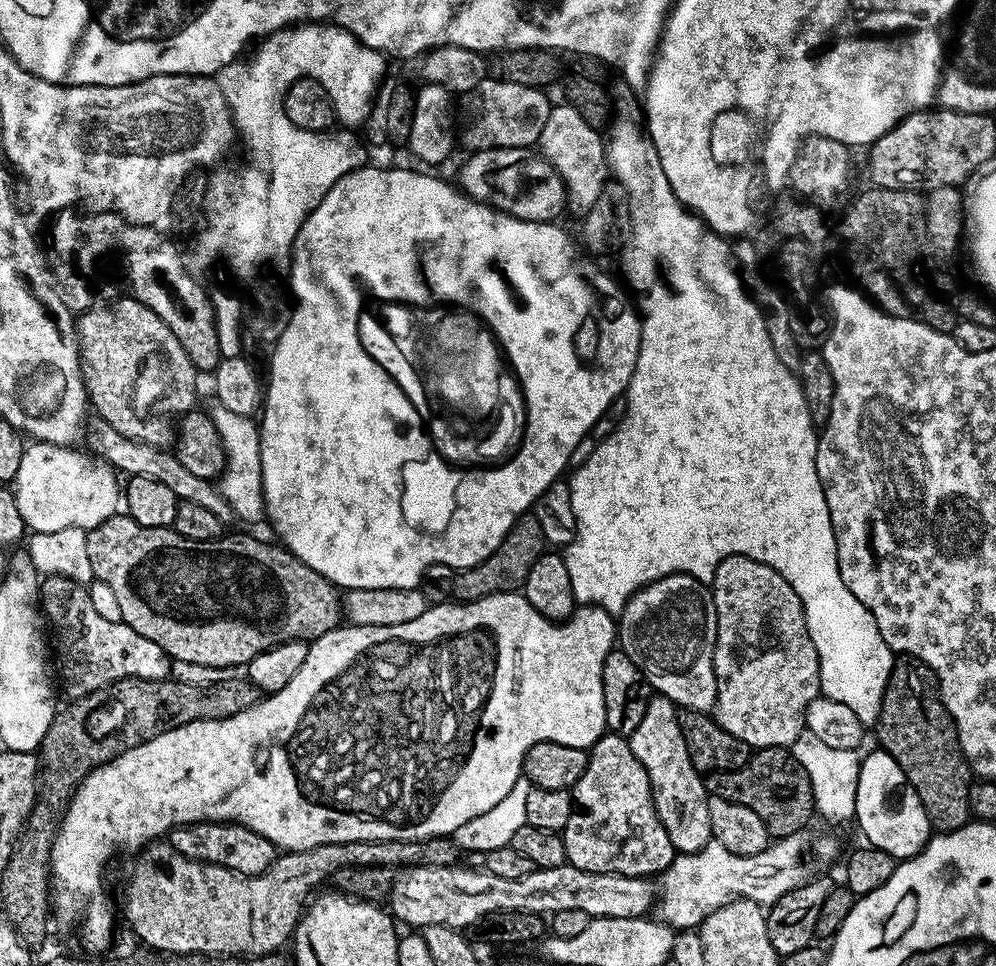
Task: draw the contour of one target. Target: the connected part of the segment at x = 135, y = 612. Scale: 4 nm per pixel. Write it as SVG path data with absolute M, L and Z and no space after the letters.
M117 514L106 518L98 526L87 529L86 551L90 557L92 575L97 580L101 580L110 590L114 590L114 595L122 609L122 621L133 627L134 630L142 634L143 638L148 638L155 645L160 646L165 655L171 657L173 661L181 660L184 664L197 664L200 668L236 668L247 666L258 654L270 650L279 644L285 644L291 640L303 640L305 642L315 642L322 634L330 630L341 627L342 624L342 596L335 584L332 584L318 570L310 570L306 562L302 562L289 552L287 548L279 543L267 544L264 540L255 540L252 536L231 536L225 534L219 540L210 542L194 542L190 538L182 538L176 529L155 528L154 526L142 526L134 522L134 518L127 514Z

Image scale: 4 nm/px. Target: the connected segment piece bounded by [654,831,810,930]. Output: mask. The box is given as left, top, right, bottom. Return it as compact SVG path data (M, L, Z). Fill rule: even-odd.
M807 831L795 832L789 836L769 843L762 854L739 856L726 846L715 842L707 844L697 852L685 852L677 855L671 864L663 869L658 880L658 888L664 891L664 901L654 908L655 919L673 930L696 930L700 923L714 910L737 898L753 900L761 906L771 906L778 898L790 890L800 887L809 879L810 873L804 865L804 851L808 848Z

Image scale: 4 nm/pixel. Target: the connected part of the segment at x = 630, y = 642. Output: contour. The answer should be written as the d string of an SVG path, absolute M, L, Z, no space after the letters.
M687 574L668 576L664 580L655 580L652 584L645 584L640 591L635 592L630 600L624 603L624 610L618 620L618 648L628 655L630 662L642 670L642 674L648 680L653 693L670 698L673 704L680 708L689 708L699 712L711 713L716 707L716 675L714 674L714 650L716 649L716 607L712 601L711 591L700 581Z

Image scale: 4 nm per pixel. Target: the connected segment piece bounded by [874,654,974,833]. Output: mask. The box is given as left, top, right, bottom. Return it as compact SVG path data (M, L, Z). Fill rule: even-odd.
M897 655L892 661L892 673L886 682L886 690L882 698L880 716L874 725L876 736L880 739L879 747L889 752L898 762L903 779L916 789L918 798L932 819L933 829L937 833L953 832L963 824L969 823L968 788L974 779L967 760L964 759L960 743L956 741L956 727L940 700L940 689L936 682L936 675L918 658Z

